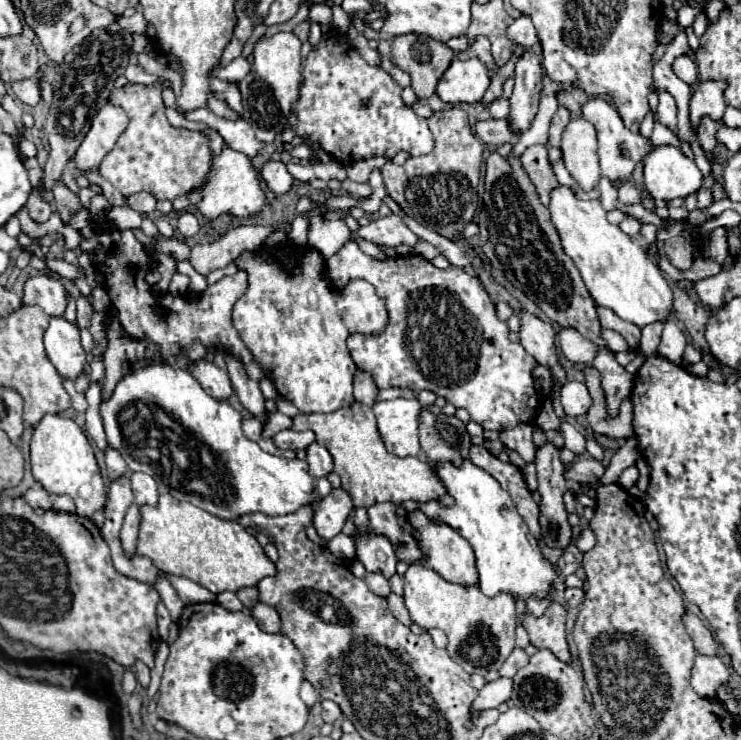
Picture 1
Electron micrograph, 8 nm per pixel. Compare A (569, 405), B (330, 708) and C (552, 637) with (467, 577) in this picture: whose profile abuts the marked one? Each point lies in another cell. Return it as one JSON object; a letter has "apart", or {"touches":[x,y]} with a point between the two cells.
{"A":"apart","B":"apart","C":"apart"}

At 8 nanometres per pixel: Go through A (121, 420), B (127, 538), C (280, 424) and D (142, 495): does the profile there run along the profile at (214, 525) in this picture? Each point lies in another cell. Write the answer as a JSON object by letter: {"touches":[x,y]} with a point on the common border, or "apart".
{"A":{"touches":[198,506]},"B":{"touches":[139,529]},"C":"apart","D":{"touches":[151,505]}}

